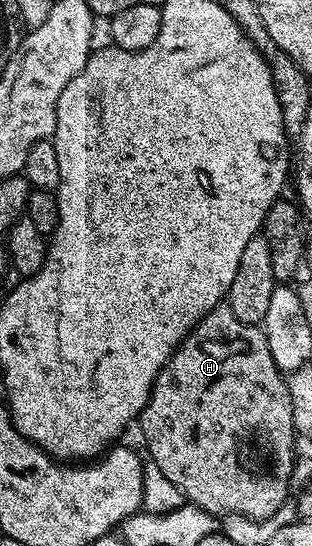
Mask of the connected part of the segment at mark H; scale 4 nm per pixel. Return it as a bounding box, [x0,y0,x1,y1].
[140,304,296,521]

